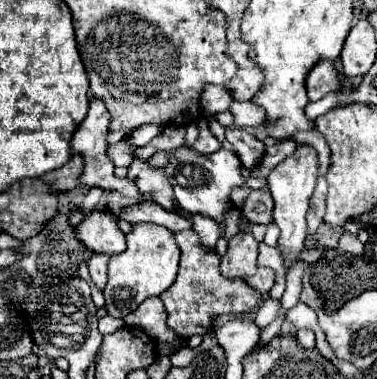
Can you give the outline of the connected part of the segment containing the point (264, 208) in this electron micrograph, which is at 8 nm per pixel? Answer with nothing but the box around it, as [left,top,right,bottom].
[244,192,272,224]

